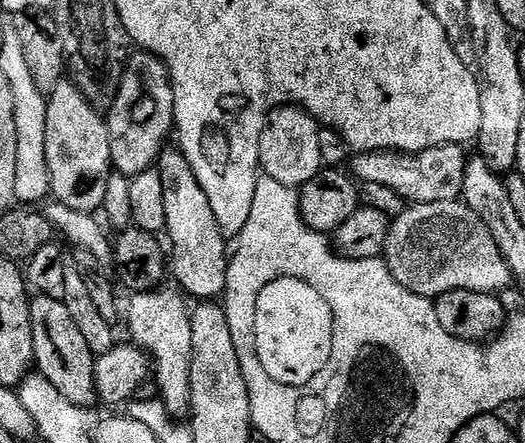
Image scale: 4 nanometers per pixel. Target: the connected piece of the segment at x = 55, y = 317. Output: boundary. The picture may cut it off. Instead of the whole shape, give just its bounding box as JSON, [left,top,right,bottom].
[31,294,97,410]

